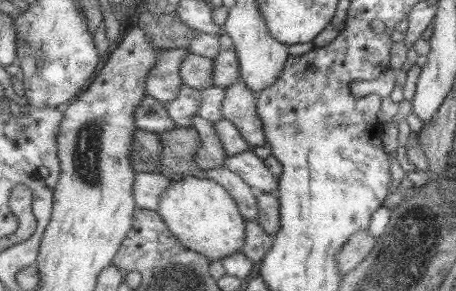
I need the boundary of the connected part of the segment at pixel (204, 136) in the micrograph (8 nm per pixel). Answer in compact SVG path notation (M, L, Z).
M195 114L192 117L192 128L198 133L201 142L201 147L193 156L195 165L205 171L223 168L226 163L226 152L223 151L222 142L218 138L214 124Z

